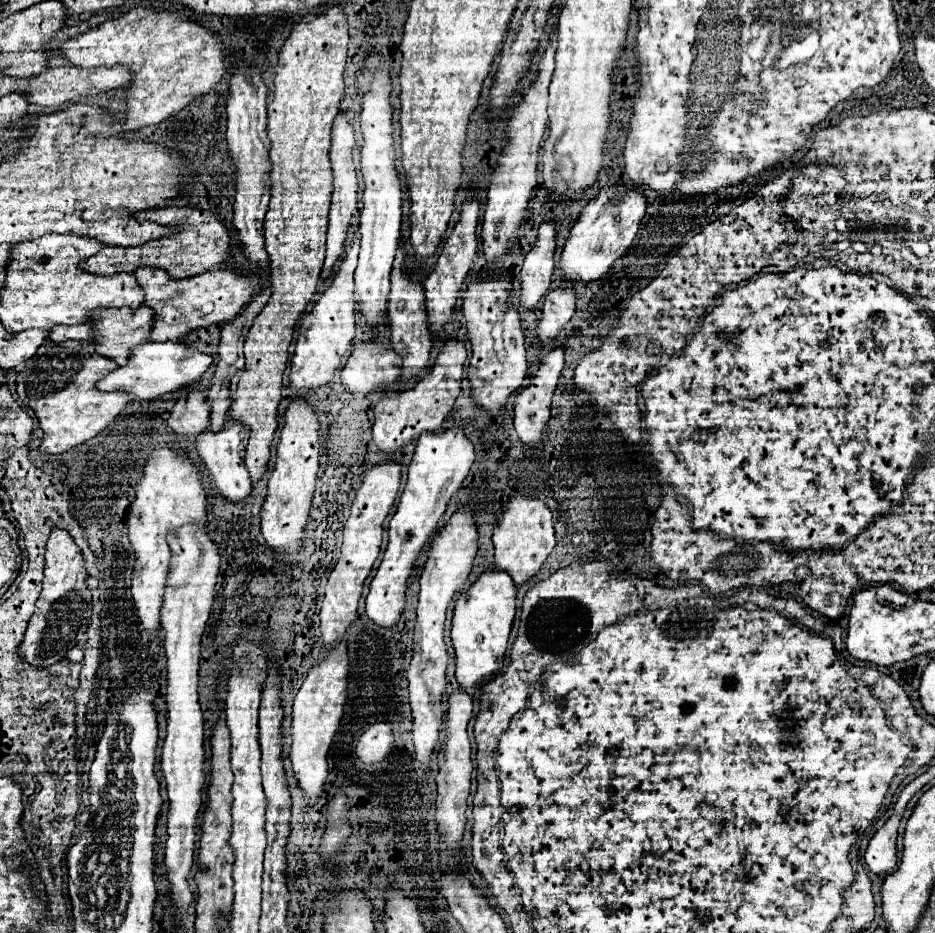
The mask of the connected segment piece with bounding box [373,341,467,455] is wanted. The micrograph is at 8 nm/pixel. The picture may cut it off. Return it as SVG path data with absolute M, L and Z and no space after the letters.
M455 341L445 343L429 375L425 375L411 391L393 393L375 405L373 441L379 447L379 451L383 451L385 455L395 455L409 443L417 441L421 433L435 433L443 427L461 391L465 359L467 359L467 349L463 343L455 343Z

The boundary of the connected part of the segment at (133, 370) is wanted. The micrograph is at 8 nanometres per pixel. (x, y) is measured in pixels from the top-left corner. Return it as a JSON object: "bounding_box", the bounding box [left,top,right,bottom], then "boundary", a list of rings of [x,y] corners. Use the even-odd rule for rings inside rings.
{"bounding_box":[97,341,213,401],"boundary":[[[151,341],[151,343],[143,343],[141,347],[135,347],[133,355],[129,357],[129,363],[125,367],[115,369],[105,379],[101,379],[97,387],[101,391],[133,393],[139,401],[153,401],[159,395],[197,383],[211,363],[213,363],[213,355],[201,353],[183,341],[163,341],[163,343]]]}

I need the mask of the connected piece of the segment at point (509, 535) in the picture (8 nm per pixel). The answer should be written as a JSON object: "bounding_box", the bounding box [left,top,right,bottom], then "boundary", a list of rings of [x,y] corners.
{"bounding_box":[493,497,555,587],"boundary":[[[513,497],[507,503],[501,521],[495,525],[493,545],[495,545],[495,569],[509,573],[515,587],[521,587],[539,573],[545,559],[555,547],[551,511],[545,505],[541,505],[539,499]]]}

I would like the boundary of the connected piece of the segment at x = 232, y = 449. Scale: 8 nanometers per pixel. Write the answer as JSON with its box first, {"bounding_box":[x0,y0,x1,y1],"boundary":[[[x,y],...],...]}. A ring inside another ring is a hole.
{"bounding_box":[195,423,251,503],"boundary":[[[225,423],[223,431],[213,433],[201,433],[195,441],[197,453],[203,459],[203,469],[209,473],[211,483],[221,491],[221,495],[229,501],[229,503],[241,503],[251,495],[251,483],[249,483],[249,473],[245,471],[245,447],[247,447],[247,439],[249,439],[249,431],[245,431],[245,427],[241,427],[239,423]]]}

